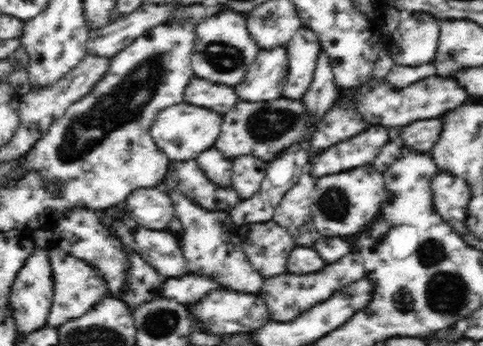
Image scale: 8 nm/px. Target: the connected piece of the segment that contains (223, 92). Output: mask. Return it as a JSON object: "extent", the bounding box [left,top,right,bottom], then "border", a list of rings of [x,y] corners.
{"extent":[184,76,240,115],"border":[[[196,76],[190,78],[185,89],[184,102],[214,110],[220,115],[226,113],[238,101],[240,99],[232,87]]]}

